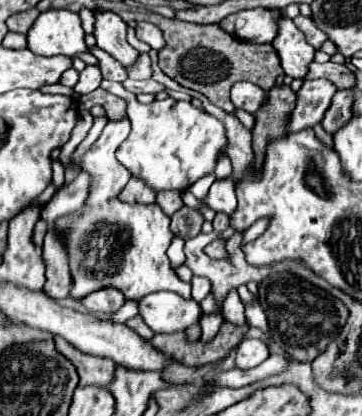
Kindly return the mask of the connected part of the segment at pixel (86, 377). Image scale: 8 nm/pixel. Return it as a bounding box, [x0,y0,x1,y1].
[53,337,115,387]

